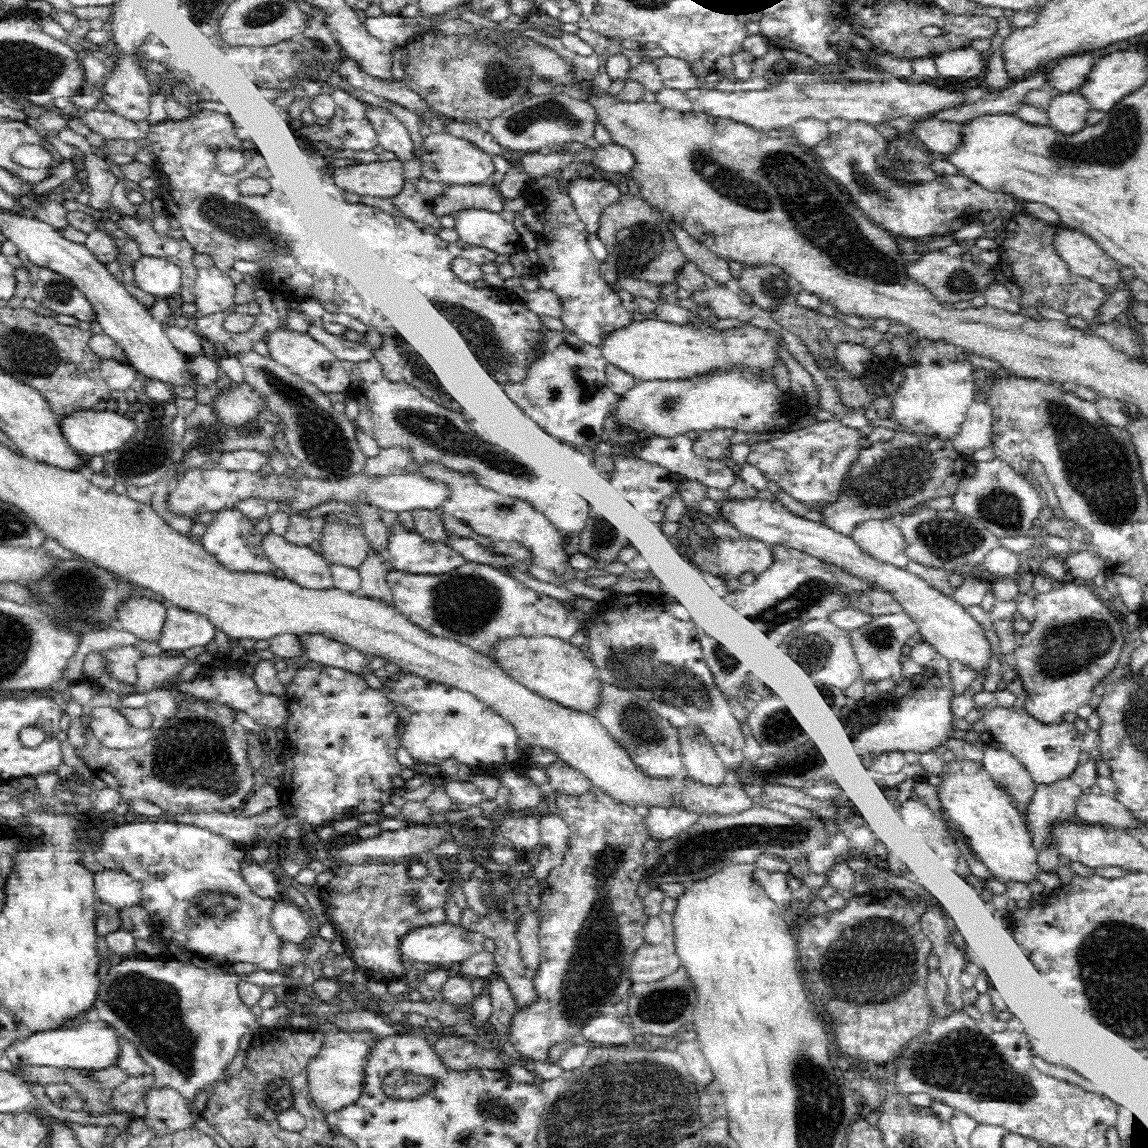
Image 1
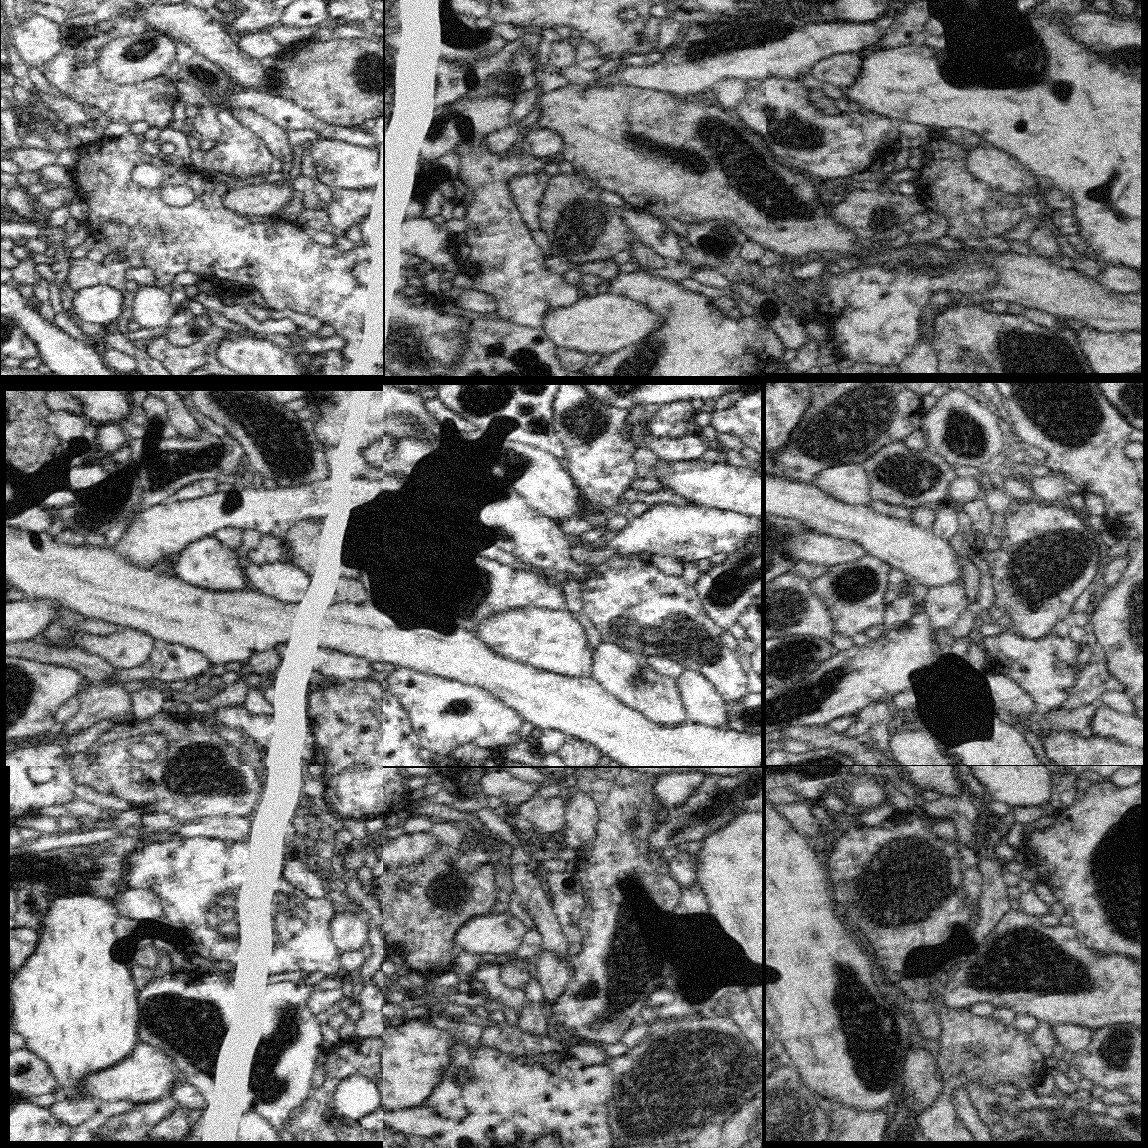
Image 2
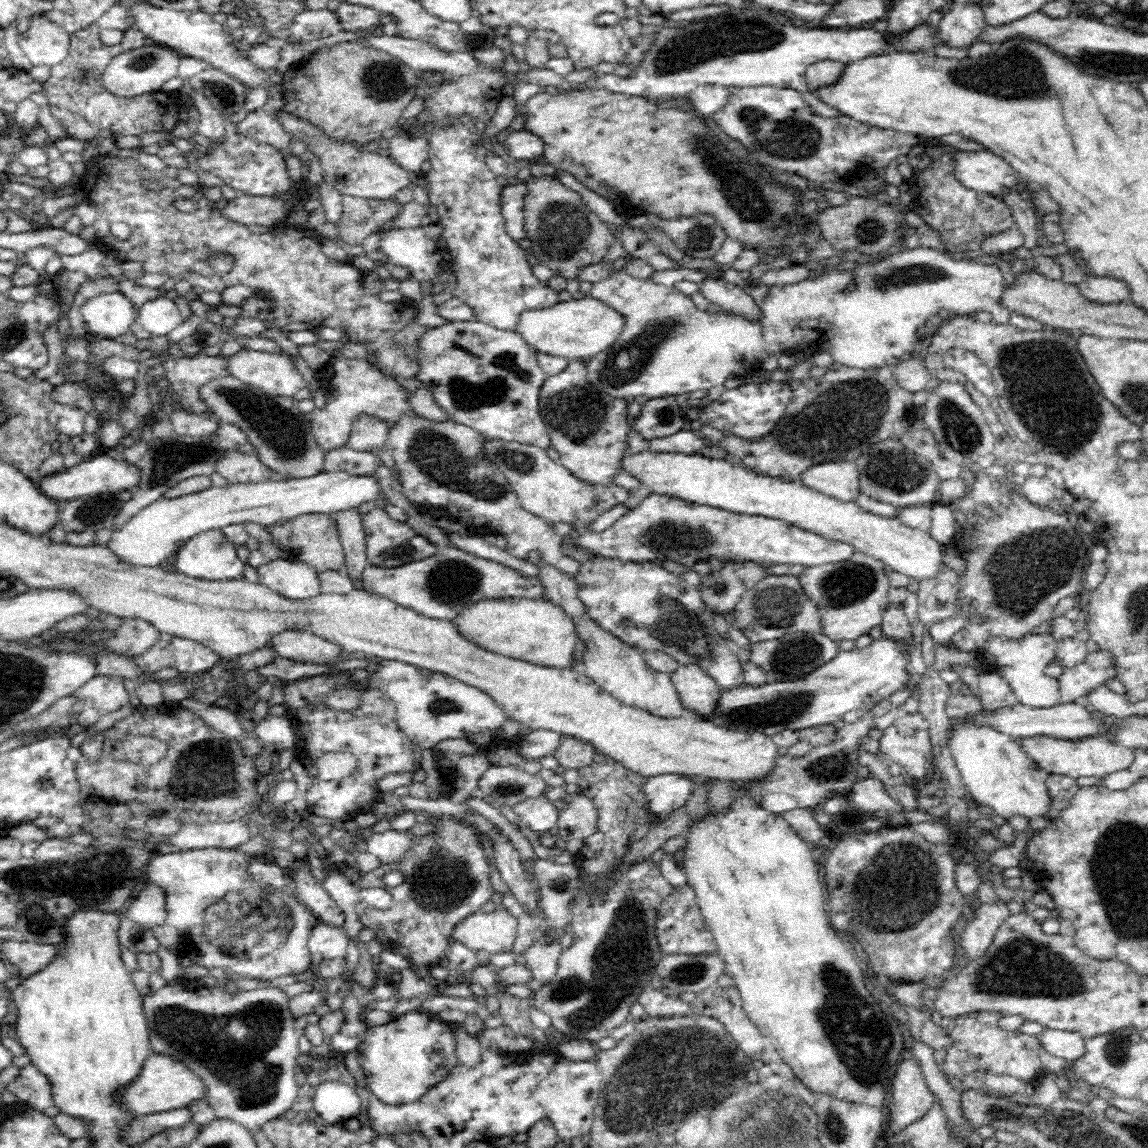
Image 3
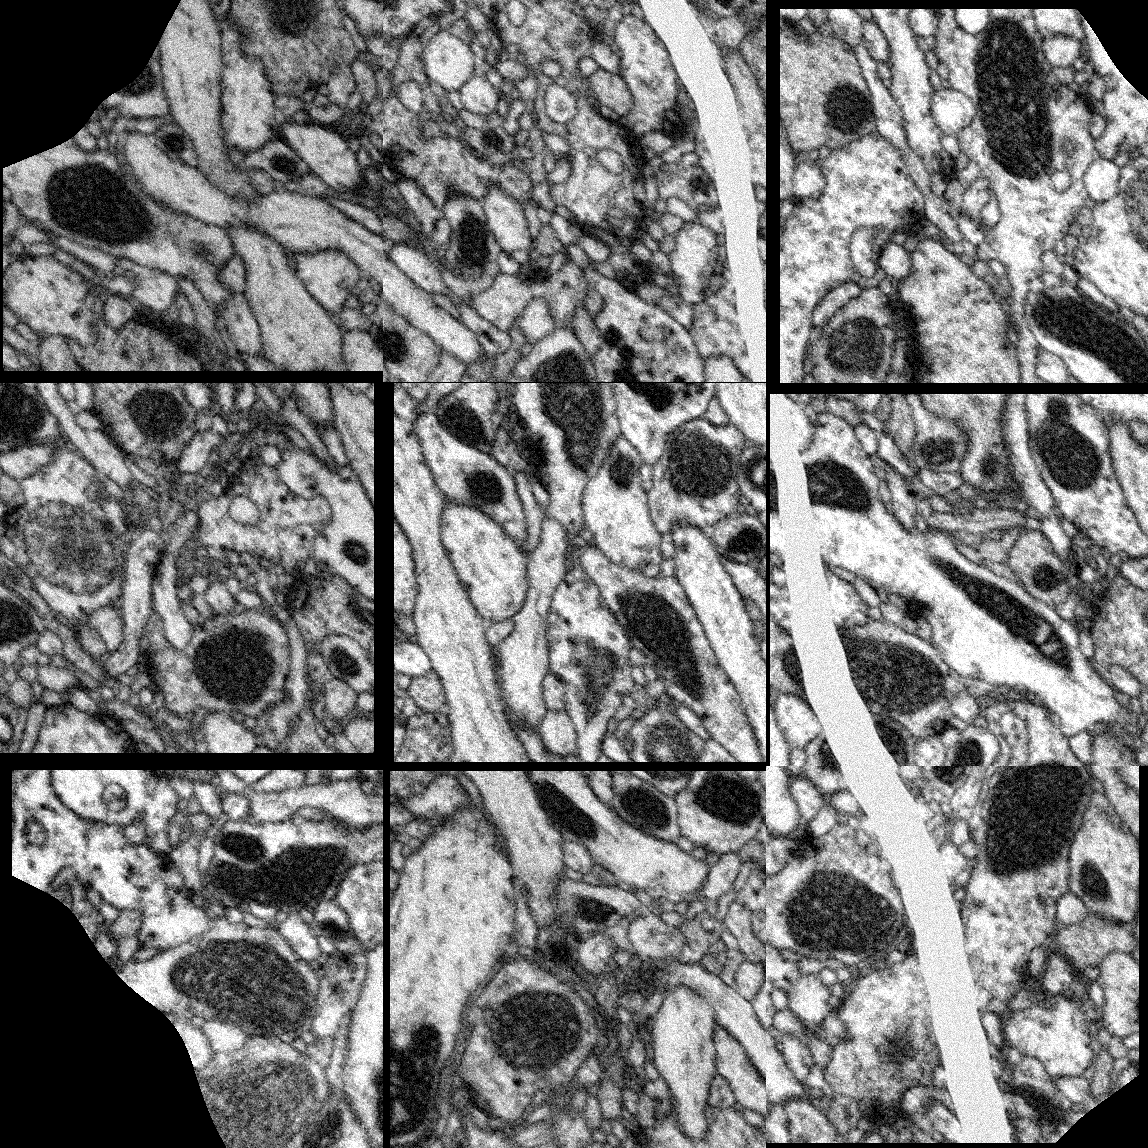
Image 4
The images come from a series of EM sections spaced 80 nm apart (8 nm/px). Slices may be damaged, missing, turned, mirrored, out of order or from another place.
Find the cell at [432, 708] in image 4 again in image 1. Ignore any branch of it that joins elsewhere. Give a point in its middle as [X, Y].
[564, 779]

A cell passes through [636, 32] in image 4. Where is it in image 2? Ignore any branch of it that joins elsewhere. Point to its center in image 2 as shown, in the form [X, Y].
[238, 152]

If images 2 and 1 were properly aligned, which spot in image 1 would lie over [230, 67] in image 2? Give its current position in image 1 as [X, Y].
[350, 45]

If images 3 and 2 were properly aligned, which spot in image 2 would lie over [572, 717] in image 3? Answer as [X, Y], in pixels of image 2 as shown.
[575, 721]

